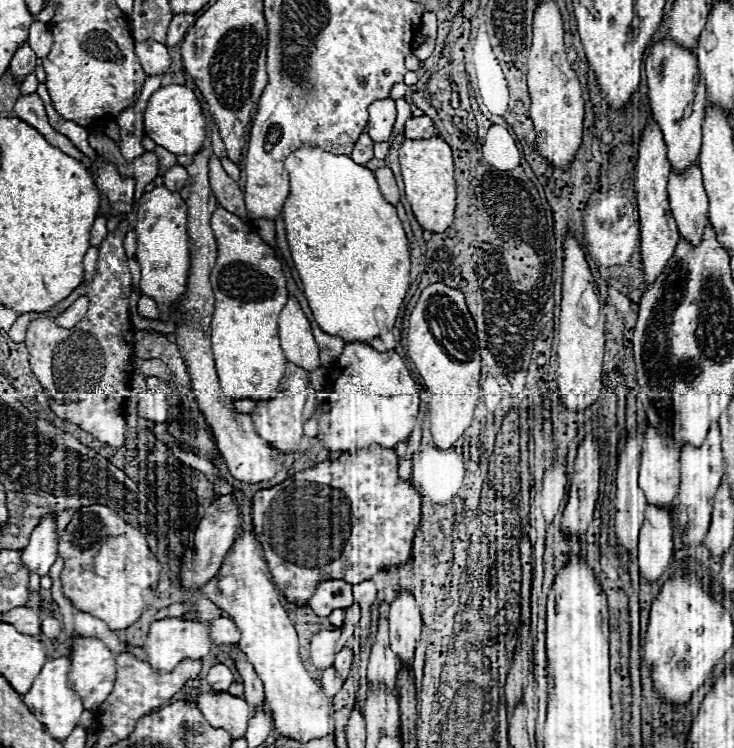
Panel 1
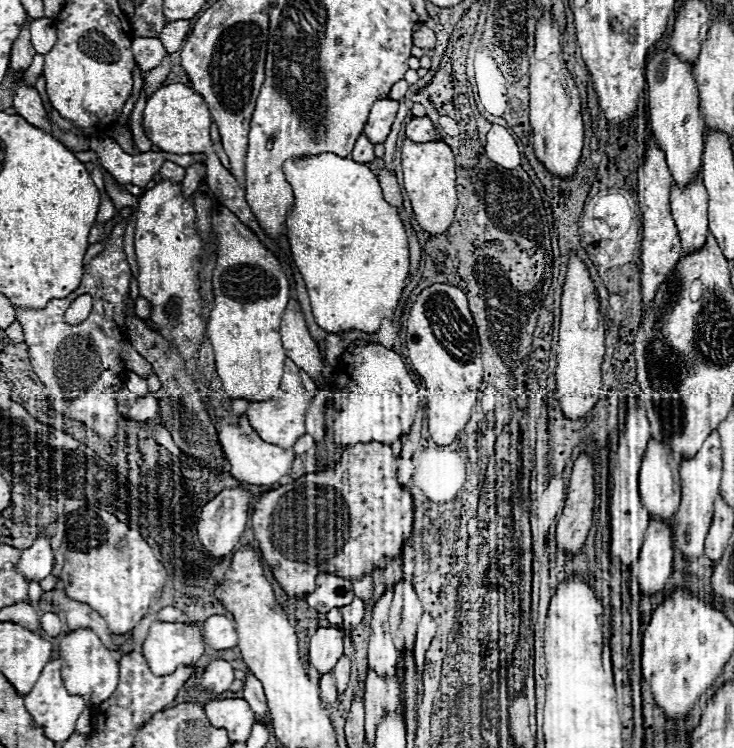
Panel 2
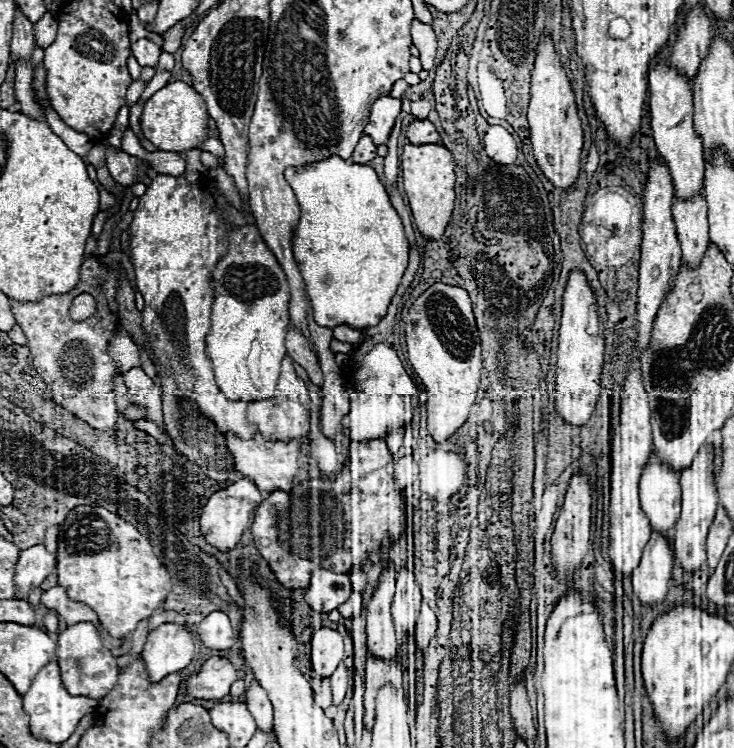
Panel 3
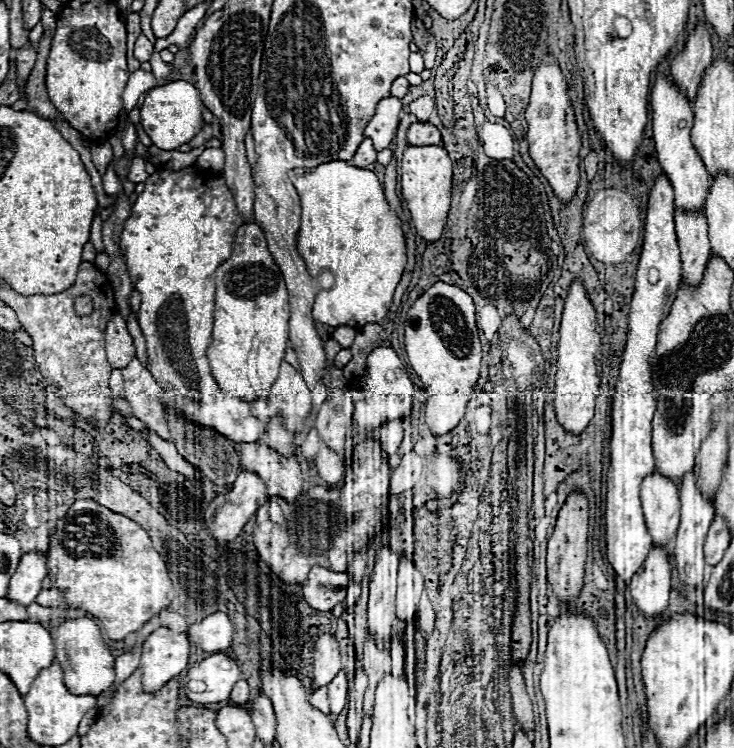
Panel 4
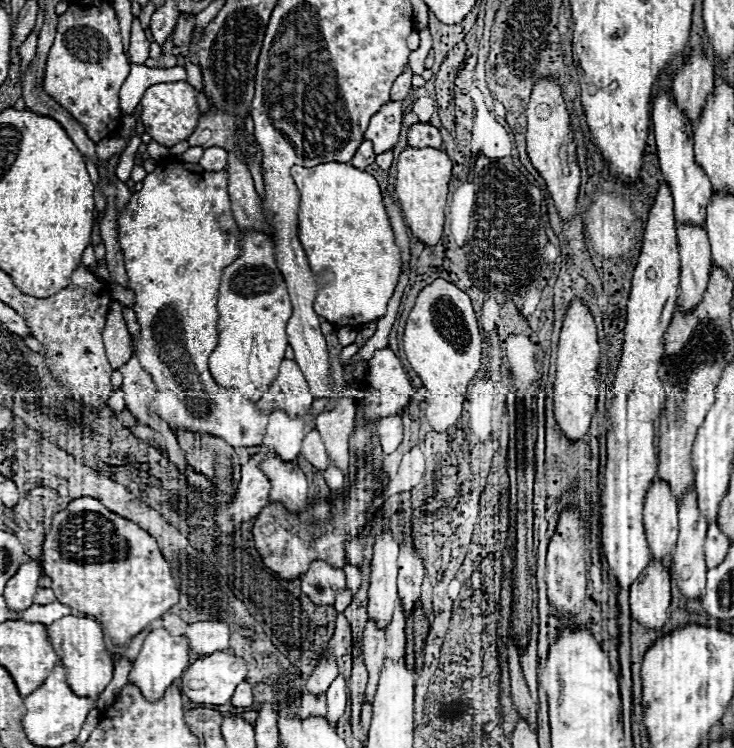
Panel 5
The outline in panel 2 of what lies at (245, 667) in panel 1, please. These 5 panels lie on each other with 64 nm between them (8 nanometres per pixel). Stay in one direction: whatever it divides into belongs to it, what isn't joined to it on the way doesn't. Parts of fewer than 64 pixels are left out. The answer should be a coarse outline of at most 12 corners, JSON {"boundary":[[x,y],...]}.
{"boundary":[[246,672],[244,700],[258,720],[268,722],[262,684]]}

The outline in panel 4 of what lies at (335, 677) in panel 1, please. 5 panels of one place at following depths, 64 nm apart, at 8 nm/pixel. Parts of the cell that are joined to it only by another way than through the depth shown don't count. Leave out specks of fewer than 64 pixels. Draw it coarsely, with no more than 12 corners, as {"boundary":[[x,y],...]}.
{"boundary":[[328,687],[310,696],[310,702],[324,714],[330,712]]}

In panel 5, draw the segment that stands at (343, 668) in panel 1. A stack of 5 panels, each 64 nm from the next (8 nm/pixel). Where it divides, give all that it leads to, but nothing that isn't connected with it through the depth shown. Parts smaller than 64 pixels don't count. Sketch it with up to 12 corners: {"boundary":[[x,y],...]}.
{"boundary":[[338,676],[328,692],[328,722],[334,726],[344,714],[348,690]]}

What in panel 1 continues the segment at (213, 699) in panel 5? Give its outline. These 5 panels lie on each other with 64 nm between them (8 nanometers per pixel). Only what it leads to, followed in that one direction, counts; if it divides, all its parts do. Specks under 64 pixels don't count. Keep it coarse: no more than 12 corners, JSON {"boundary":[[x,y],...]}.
{"boundary":[[224,664],[210,668],[208,684],[226,692],[234,682],[232,670]]}

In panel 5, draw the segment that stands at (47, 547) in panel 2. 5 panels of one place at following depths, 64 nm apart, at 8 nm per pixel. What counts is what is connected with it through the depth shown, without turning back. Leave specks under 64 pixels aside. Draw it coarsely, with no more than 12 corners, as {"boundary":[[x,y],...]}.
{"boundary":[[24,562],[4,588],[10,610],[32,606],[42,566]]}

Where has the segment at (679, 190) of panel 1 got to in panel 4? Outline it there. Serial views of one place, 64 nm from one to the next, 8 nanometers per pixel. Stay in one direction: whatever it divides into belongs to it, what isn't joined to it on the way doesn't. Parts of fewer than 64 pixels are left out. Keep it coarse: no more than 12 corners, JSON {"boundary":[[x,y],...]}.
{"boundary":[[676,210],[682,276],[700,284],[710,258],[704,210]]}

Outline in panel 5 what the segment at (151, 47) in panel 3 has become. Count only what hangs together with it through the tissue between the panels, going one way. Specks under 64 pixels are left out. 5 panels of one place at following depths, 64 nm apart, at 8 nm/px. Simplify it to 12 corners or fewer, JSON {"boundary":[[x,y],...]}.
{"boundary":[[138,20],[132,22],[128,56],[132,64],[148,60],[150,42]]}

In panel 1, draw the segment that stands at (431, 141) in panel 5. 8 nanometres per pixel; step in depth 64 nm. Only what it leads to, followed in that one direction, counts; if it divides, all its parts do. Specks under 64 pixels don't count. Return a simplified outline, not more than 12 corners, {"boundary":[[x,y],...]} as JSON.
{"boundary":[[428,116],[406,120],[406,138],[426,140],[436,136]]}

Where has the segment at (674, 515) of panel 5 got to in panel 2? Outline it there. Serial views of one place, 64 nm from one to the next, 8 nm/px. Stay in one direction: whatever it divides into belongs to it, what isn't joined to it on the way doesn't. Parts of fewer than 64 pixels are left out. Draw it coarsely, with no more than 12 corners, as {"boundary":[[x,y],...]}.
{"boundary":[[650,438],[640,496],[670,522],[680,504],[680,460]]}

